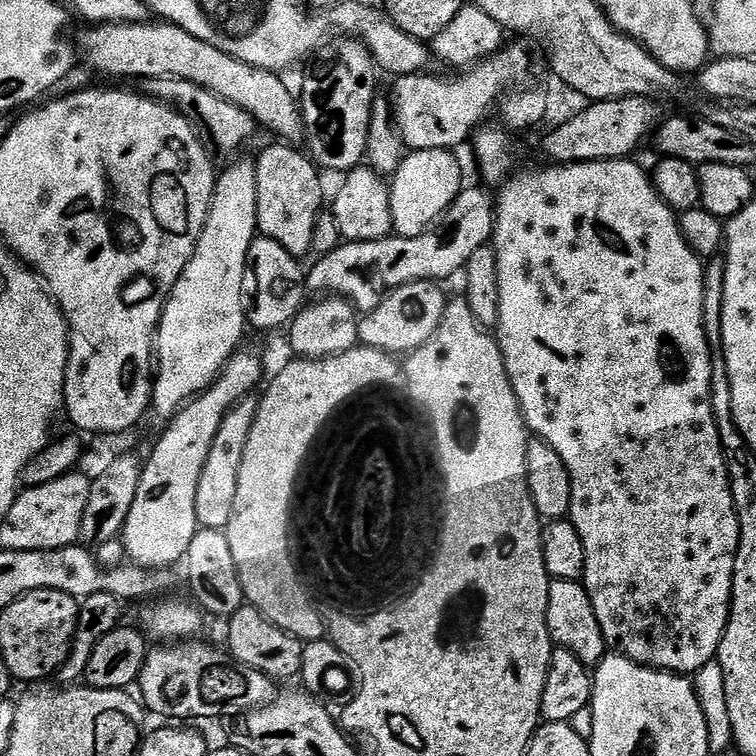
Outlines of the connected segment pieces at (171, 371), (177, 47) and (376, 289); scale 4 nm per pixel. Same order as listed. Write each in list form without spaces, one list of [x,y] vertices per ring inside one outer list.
[[[236,158],[225,172],[216,178],[214,194],[202,226],[202,234],[196,243],[186,270],[173,286],[172,293],[164,304],[160,325],[154,337],[154,383],[152,385],[151,407],[163,418],[171,418],[192,399],[205,392],[219,376],[224,363],[238,350],[244,336],[244,276],[248,272],[248,251],[258,235],[258,174],[256,161]]]
[[[152,23],[84,26],[80,37],[74,40],[79,59],[104,76],[136,76],[140,80],[173,76],[194,82],[246,110],[261,129],[269,128],[276,135],[273,137],[281,141],[296,142],[304,136],[300,104],[277,73],[250,66],[218,50],[218,46],[210,46],[210,42],[194,38],[194,34],[186,34],[186,30],[176,24]]]
[[[461,187],[460,193],[454,198],[452,205],[445,210],[438,223],[423,232],[420,236],[390,235],[386,238],[378,238],[374,242],[354,242],[349,240],[342,242],[330,254],[319,257],[316,265],[306,272],[306,284],[316,294],[335,294],[337,297],[349,301],[357,313],[372,312],[380,305],[382,297],[389,290],[404,286],[410,282],[419,280],[431,280],[433,282],[445,282],[452,275],[463,273],[466,262],[474,250],[485,247],[492,238],[492,226],[494,223],[494,196],[487,192],[489,189]]]

